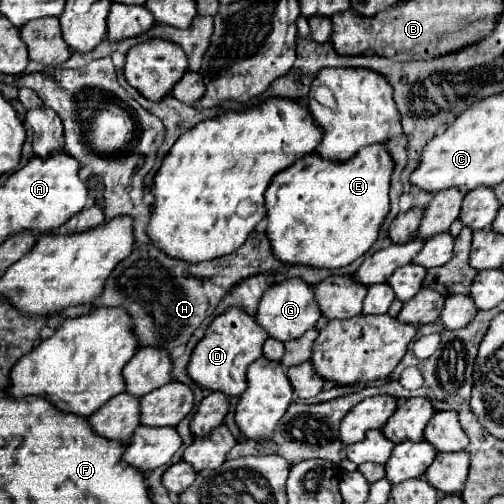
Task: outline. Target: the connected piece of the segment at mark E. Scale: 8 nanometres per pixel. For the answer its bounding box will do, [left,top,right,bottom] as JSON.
[266,144,394,270]

